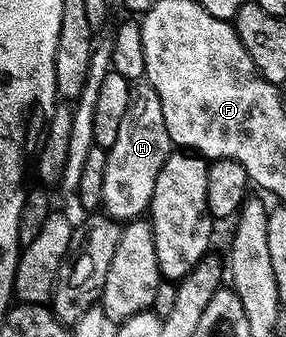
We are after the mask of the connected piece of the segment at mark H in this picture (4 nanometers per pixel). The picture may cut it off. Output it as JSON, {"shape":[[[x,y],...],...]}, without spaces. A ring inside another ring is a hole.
{"shape":[[[140,84],[132,92],[125,119],[121,119],[121,132],[117,134],[117,143],[113,143],[113,147],[107,150],[102,212],[120,223],[142,218],[151,208],[157,175],[161,167],[165,167],[165,159],[172,151],[169,131],[165,131],[161,99],[150,85]]]}

